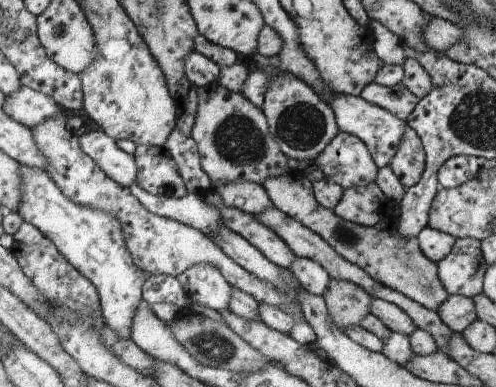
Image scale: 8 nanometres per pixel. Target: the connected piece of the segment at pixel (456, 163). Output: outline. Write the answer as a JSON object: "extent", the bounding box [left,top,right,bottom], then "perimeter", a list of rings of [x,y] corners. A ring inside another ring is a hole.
{"extent":[438,155,480,188],"perimeter":[[[456,155],[450,157],[439,168],[438,183],[442,188],[455,188],[471,181],[477,175],[480,166],[477,156]]]}

